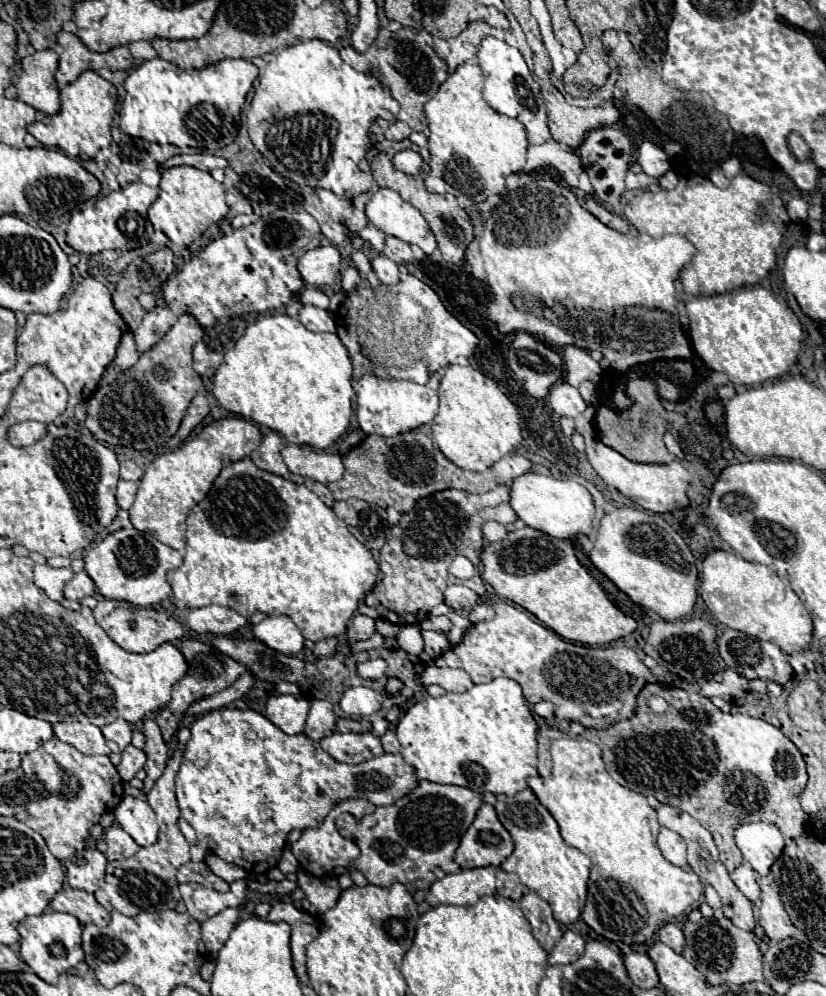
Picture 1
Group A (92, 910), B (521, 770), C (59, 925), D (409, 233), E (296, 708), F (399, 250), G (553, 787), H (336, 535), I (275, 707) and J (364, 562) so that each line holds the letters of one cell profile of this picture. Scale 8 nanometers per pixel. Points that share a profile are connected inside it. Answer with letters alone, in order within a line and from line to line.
A
B
C
D
E I
F
G
H J

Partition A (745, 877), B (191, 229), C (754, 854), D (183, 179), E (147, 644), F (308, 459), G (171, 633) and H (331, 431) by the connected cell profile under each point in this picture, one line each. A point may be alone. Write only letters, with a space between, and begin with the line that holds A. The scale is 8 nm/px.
A
B D
C
E G
F
H

